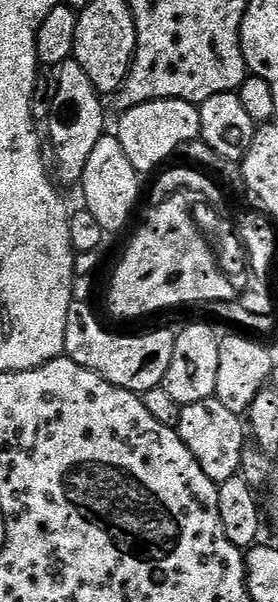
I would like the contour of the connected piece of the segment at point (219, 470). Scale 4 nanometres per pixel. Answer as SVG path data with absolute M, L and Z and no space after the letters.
M215 398L185 404L181 410L181 421L175 429L180 433L190 454L194 454L198 466L202 466L206 478L210 478L219 486L226 482L226 478L241 475L240 463L246 451L246 424L241 413L222 406L222 402Z

